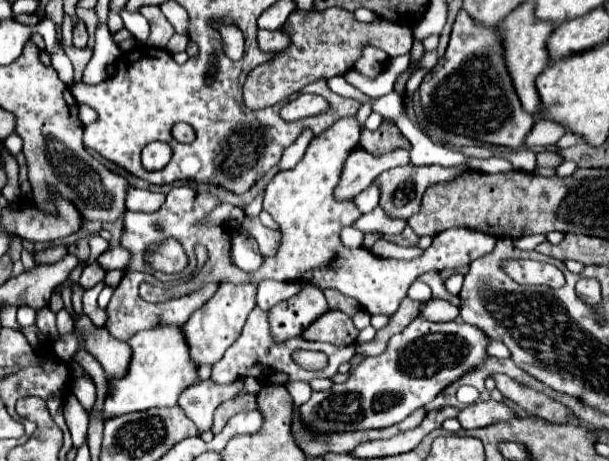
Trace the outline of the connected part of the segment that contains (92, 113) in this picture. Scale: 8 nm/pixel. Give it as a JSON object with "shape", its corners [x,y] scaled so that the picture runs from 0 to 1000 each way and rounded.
{"shape":[[[133,223],[133,228],[130,228],[130,258],[133,258],[133,267],[143,275],[143,271],[149,271],[149,267],[159,262],[159,241],[156,241],[153,232]]]}

